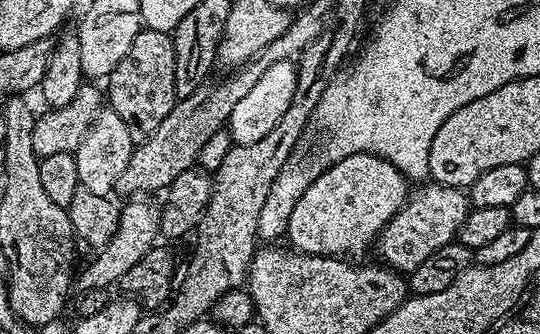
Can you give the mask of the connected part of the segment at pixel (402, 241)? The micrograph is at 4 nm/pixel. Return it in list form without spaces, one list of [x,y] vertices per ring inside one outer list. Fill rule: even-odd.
[[[440,184],[425,185],[429,186],[404,199],[401,210],[395,212],[393,219],[381,229],[375,243],[375,250],[381,253],[380,261],[405,276],[419,268],[427,256],[439,252],[443,244],[454,241],[460,235],[471,209],[464,189]]]

